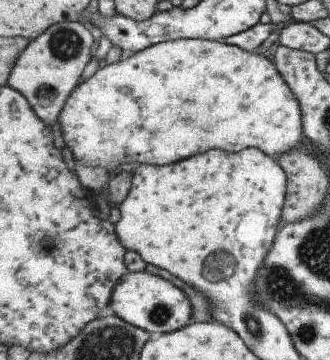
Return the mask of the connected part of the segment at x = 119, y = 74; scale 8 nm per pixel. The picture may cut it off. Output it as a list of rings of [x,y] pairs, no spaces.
[[[204,39],[159,42],[100,67],[73,87],[56,121],[73,161],[79,161],[87,167],[105,167],[108,170],[121,163],[129,163],[129,125],[131,161],[153,165],[175,163],[213,147],[225,151],[257,148],[276,159],[281,153],[289,153],[302,145],[304,133],[299,103],[271,61],[263,55],[241,51],[224,41]]]

